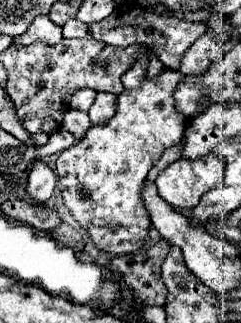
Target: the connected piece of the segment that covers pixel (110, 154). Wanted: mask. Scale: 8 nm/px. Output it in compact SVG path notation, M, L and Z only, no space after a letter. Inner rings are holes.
M141 55L135 59L135 65L123 75L125 89L121 95L117 95L115 115L99 125L93 125L87 131L85 139L65 149L55 161L57 187L63 195L65 205L69 207L73 217L87 229L93 243L101 251L107 251L113 255L135 253L143 247L147 239L147 229L149 229L149 217L141 197L145 177L149 169L157 163L161 153L169 147L175 147L181 141L183 131L187 127L187 117L175 111L175 99L173 99L175 87L179 85L179 79L183 79L183 75L179 75L179 71L165 69L155 77L147 77L147 63L149 63L149 57Z

